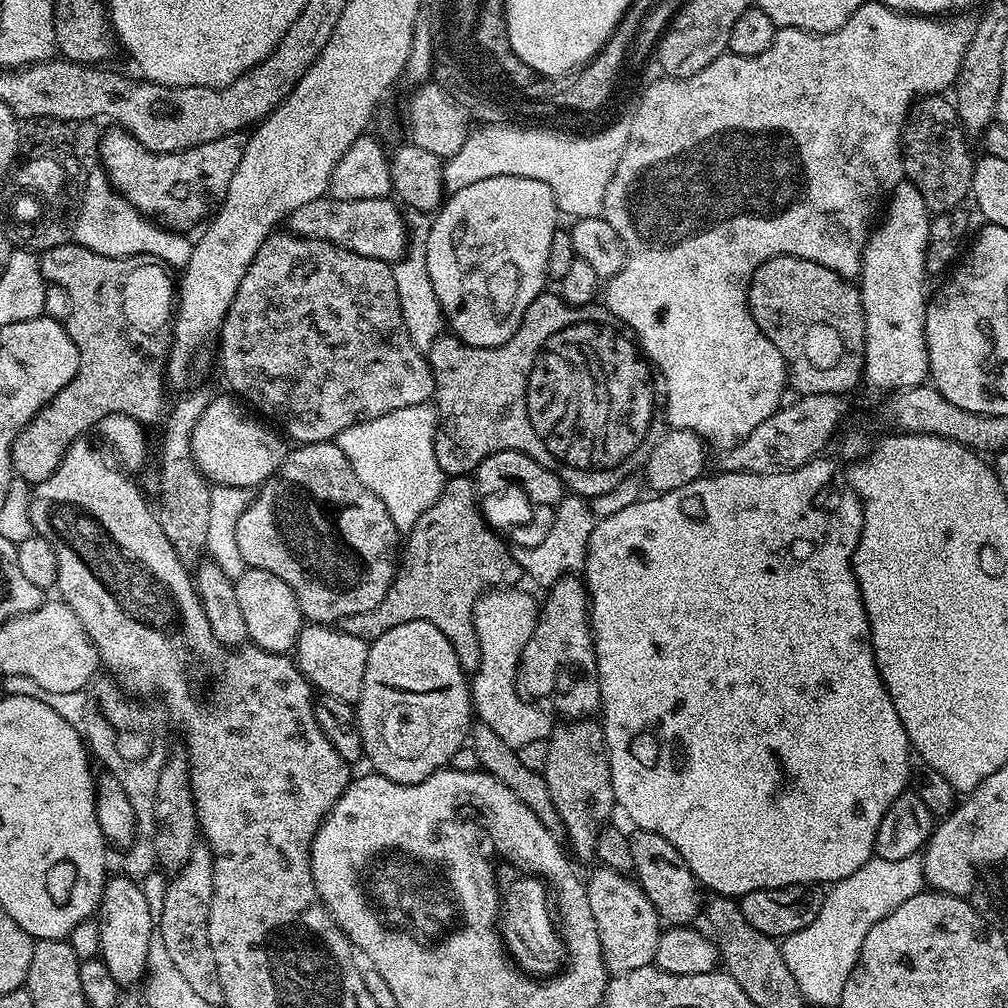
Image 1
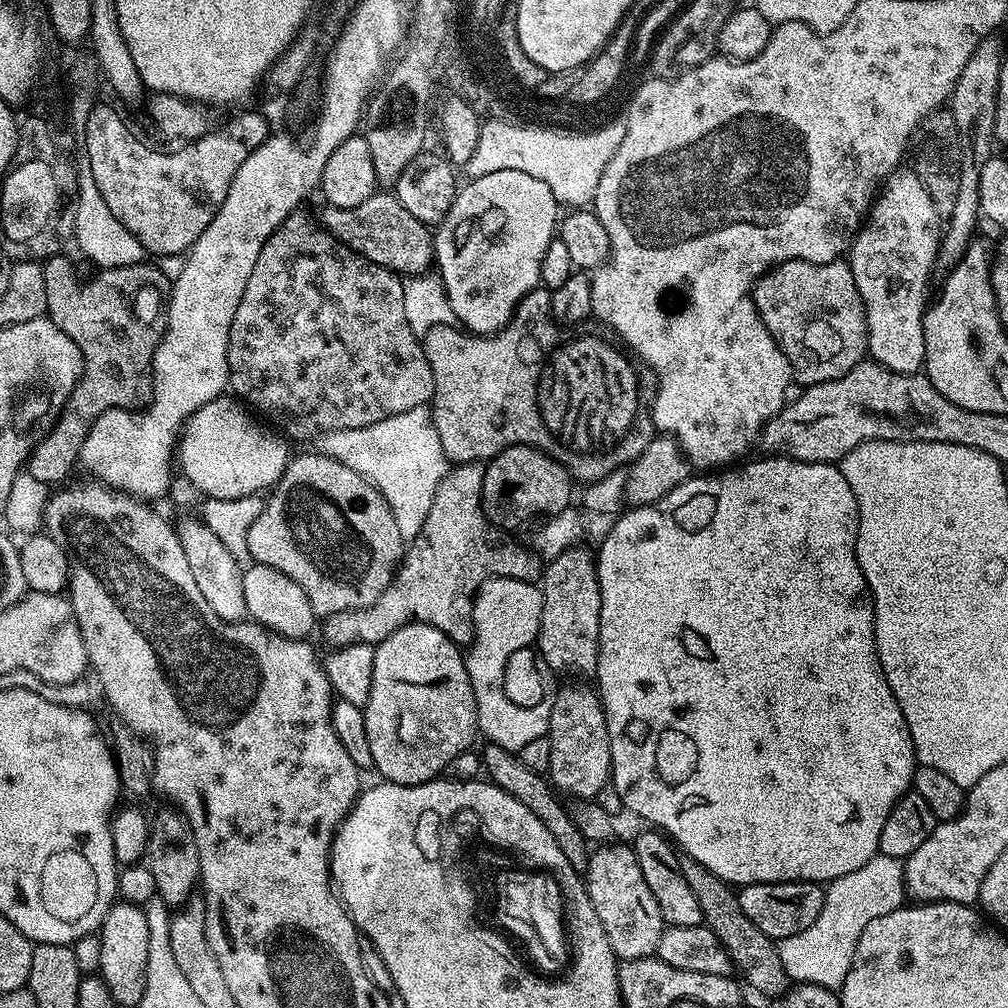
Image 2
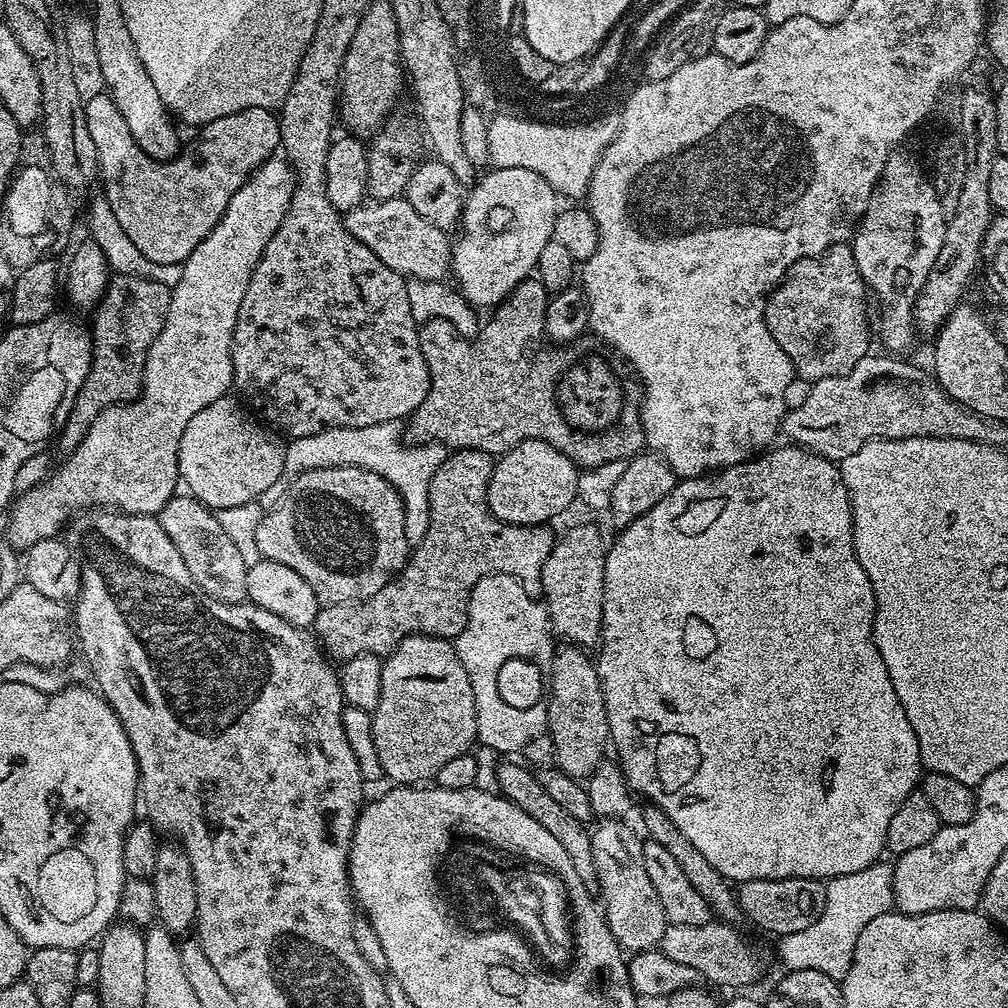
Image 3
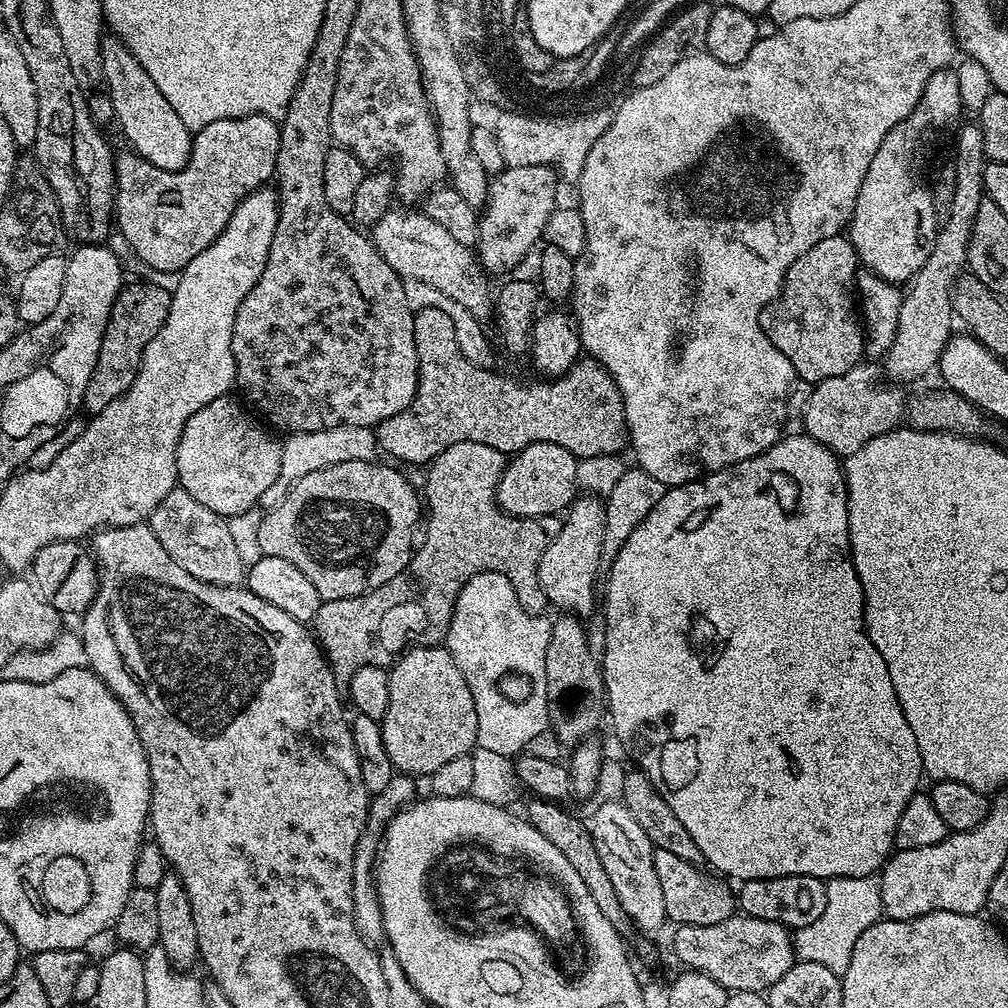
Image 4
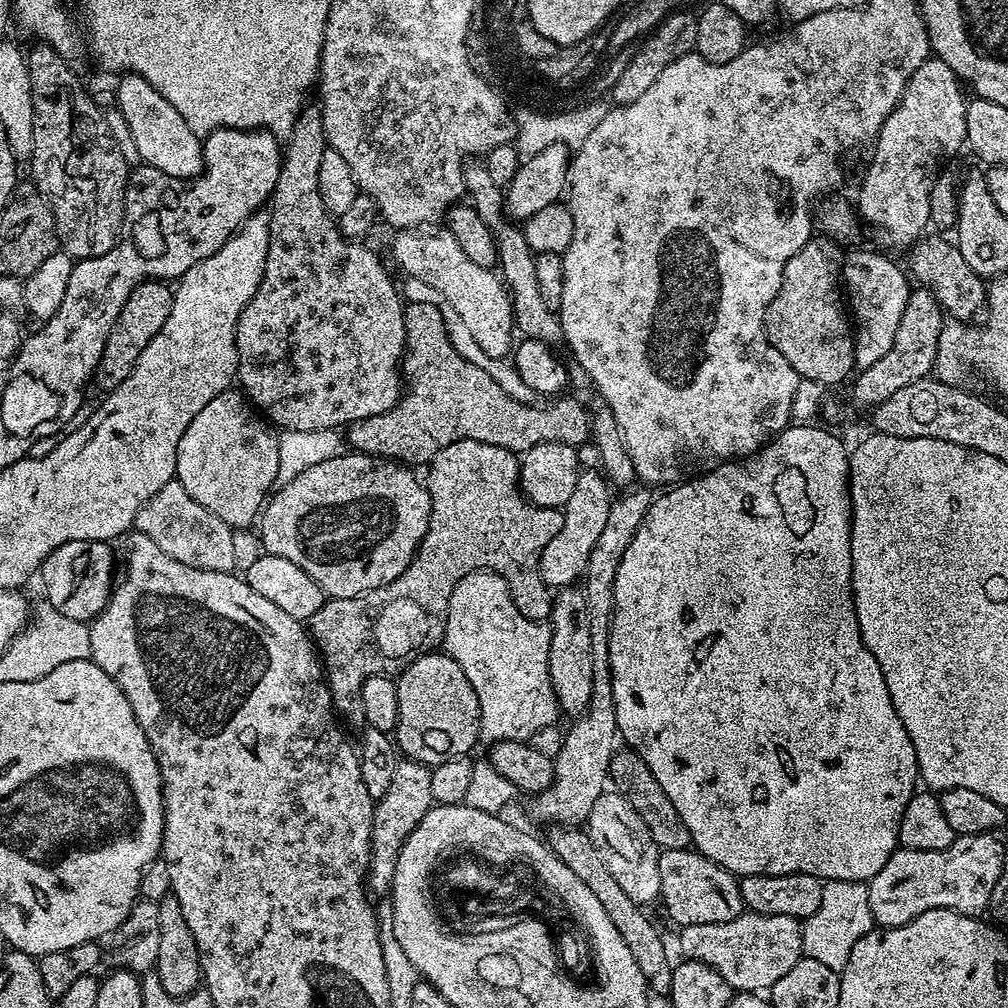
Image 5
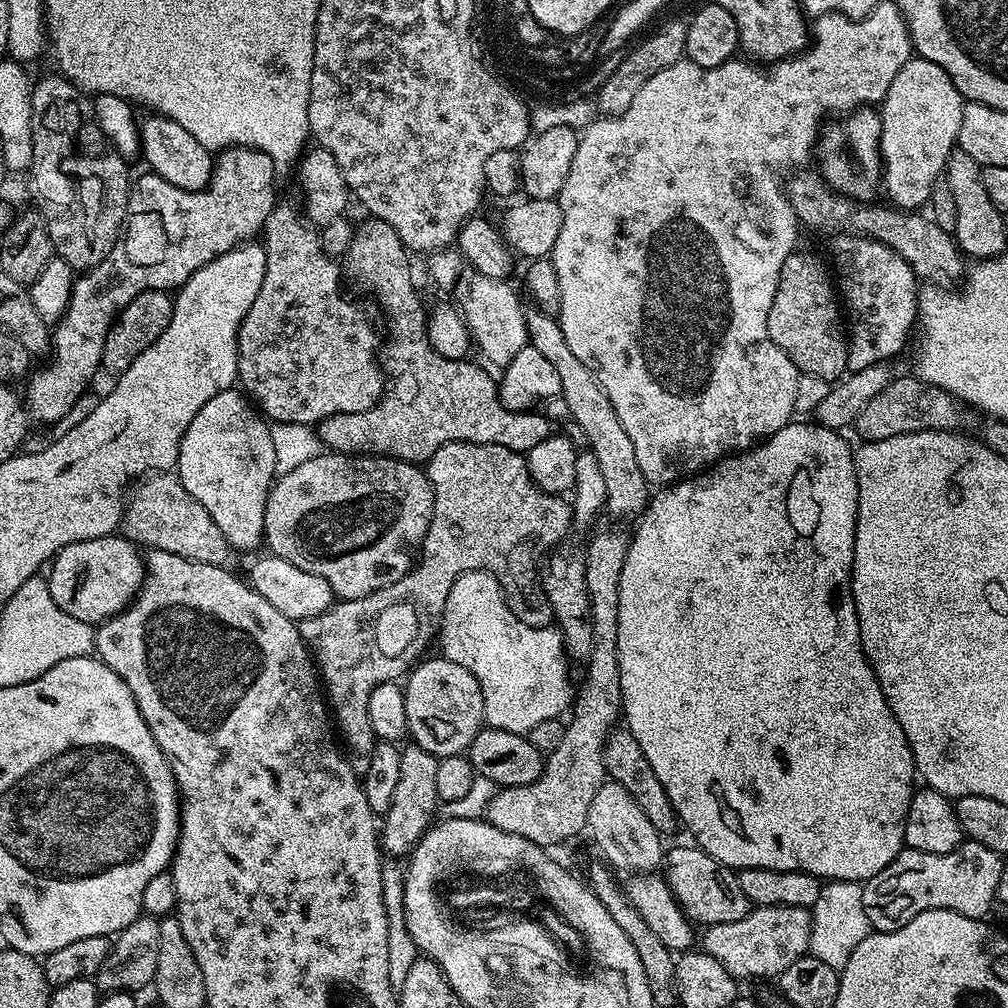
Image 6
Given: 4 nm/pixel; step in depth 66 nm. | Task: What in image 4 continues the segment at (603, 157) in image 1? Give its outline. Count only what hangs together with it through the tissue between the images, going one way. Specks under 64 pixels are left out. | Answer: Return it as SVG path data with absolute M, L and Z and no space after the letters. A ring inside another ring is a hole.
M596 112L596 115L570 122L564 120L551 123L506 116L500 121L501 143L504 144L505 155L514 163L514 168L553 164L561 177L579 178L582 166L586 166L586 154L590 154L590 146L594 146L594 142L606 134L611 121L608 112Z

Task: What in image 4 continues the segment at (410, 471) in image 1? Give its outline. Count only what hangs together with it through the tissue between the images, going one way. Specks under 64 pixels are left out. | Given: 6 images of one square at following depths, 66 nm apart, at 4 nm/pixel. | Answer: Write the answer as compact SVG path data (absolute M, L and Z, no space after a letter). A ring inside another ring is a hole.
M334 426L330 430L314 430L313 432L294 432L283 437L280 446L282 466L278 466L278 478L262 493L259 507L267 510L278 506L282 498L298 482L298 478L306 478L306 474L314 474L314 470L326 470L326 466L338 466L338 462L354 462L355 460L376 460L378 445L375 431L362 426Z

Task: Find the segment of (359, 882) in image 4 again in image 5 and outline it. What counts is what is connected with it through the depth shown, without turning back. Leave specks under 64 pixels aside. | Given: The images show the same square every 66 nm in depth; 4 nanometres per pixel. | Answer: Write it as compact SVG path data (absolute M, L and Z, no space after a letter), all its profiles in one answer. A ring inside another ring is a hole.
M407 758L397 759L394 779L386 789L386 794L375 801L372 809L372 837L370 838L370 858L366 887L373 897L387 897L392 890L392 879L398 862L398 854L406 842L406 838L422 822L422 818L434 806L430 794L431 767Z

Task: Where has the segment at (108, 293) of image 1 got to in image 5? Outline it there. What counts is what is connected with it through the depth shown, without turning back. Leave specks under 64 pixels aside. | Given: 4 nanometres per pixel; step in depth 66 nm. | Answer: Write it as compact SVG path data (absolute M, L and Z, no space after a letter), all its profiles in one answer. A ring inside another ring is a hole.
M145 280L126 298L126 306L118 314L110 334L106 338L106 346L102 350L102 358L98 362L94 373L94 384L103 390L111 390L126 382L126 378L140 361L142 350L150 346L150 338L166 326L166 318L170 318L173 289L167 283L158 280Z

